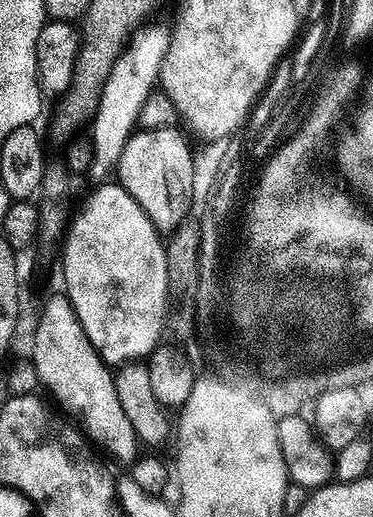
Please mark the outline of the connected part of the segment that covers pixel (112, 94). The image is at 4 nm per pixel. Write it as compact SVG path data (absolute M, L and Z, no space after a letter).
M142 24L140 27L133 29L127 44L121 53L118 54L101 87L101 98L97 100L97 109L91 118L93 137L91 136L91 156L89 158L87 176L93 180L93 183L104 182L108 178L105 176L108 173L110 176L116 170L117 164L119 163L119 155L123 155L123 147L138 124L137 116L143 107L143 99L147 99L147 95L154 92L159 85L161 64L163 63L163 55L167 55L170 30L168 28L160 29L157 25L144 25Z

